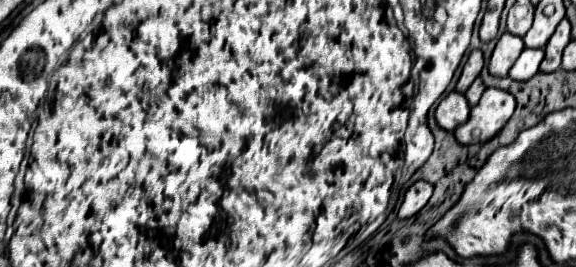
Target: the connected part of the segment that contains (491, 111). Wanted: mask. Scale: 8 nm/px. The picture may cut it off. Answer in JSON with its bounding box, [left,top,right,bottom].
[454,87,516,145]

